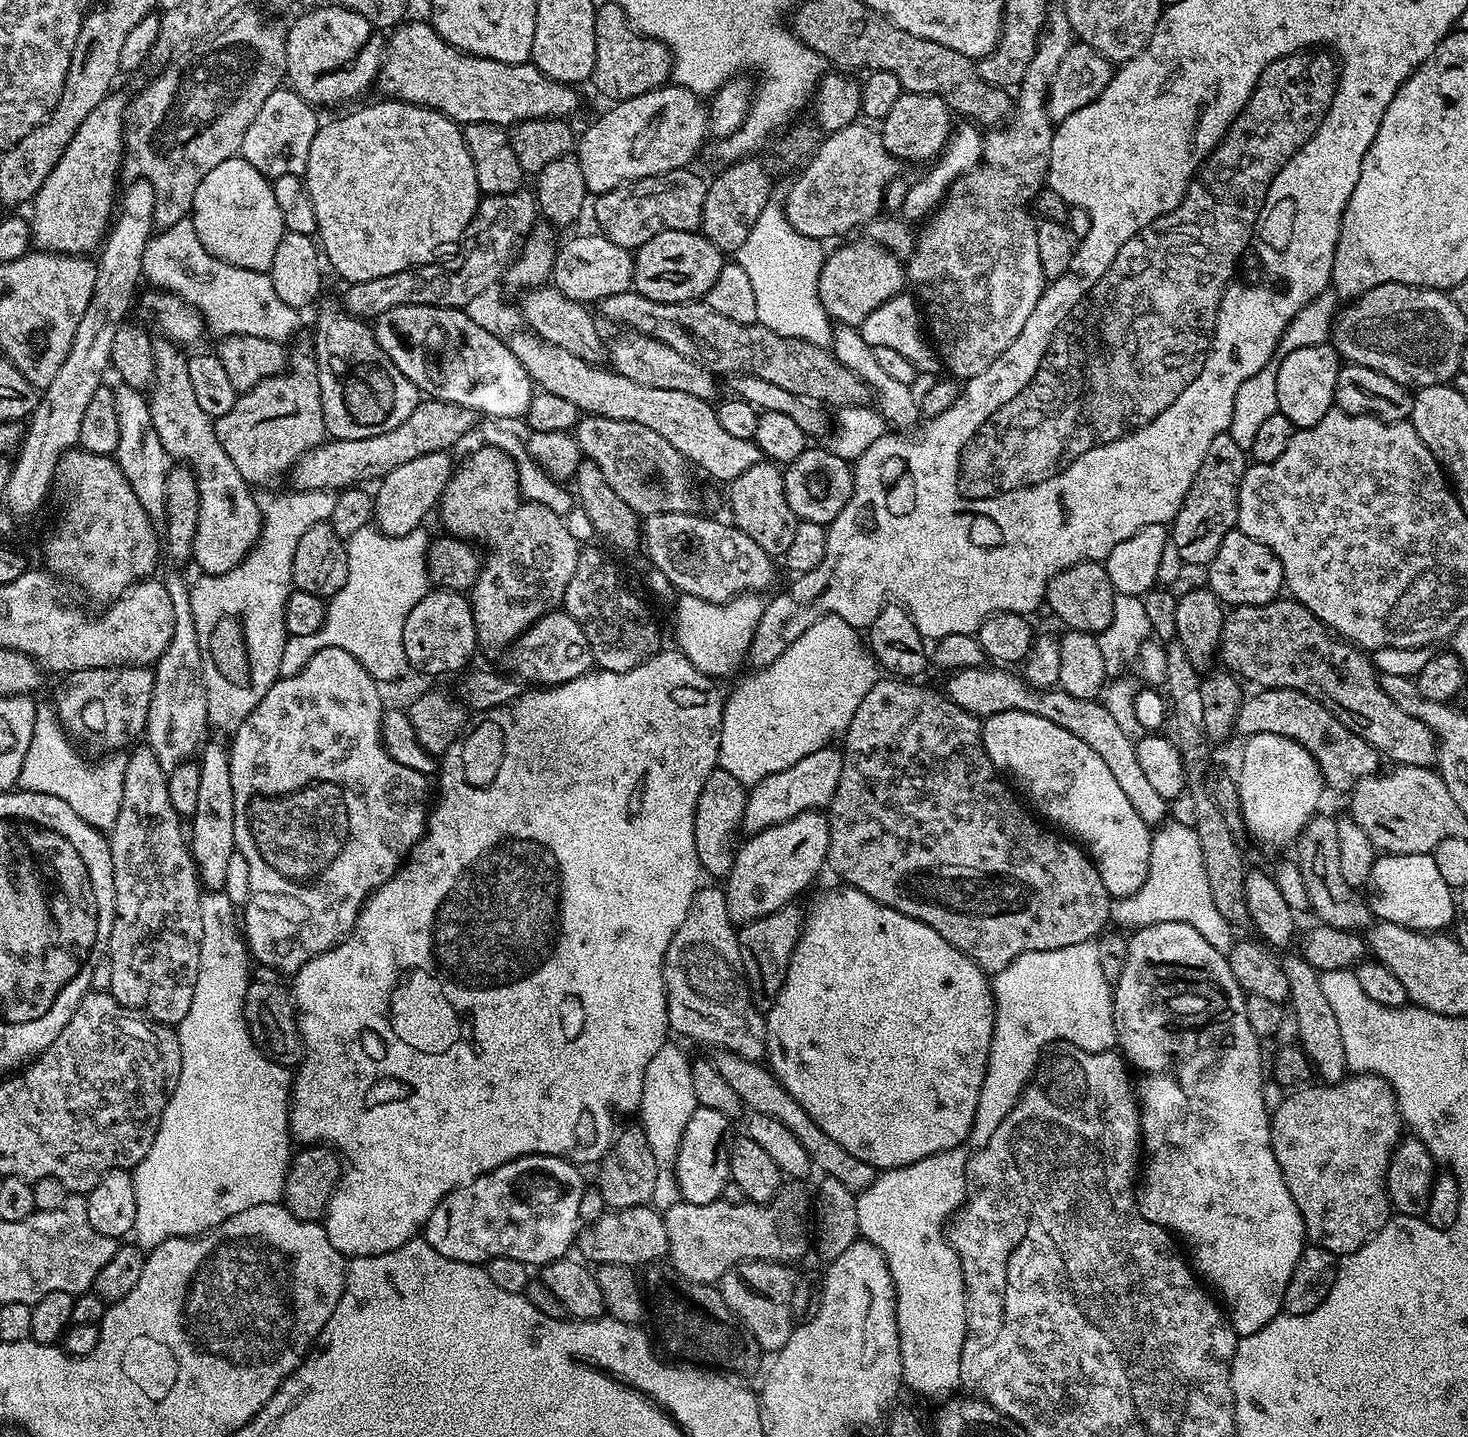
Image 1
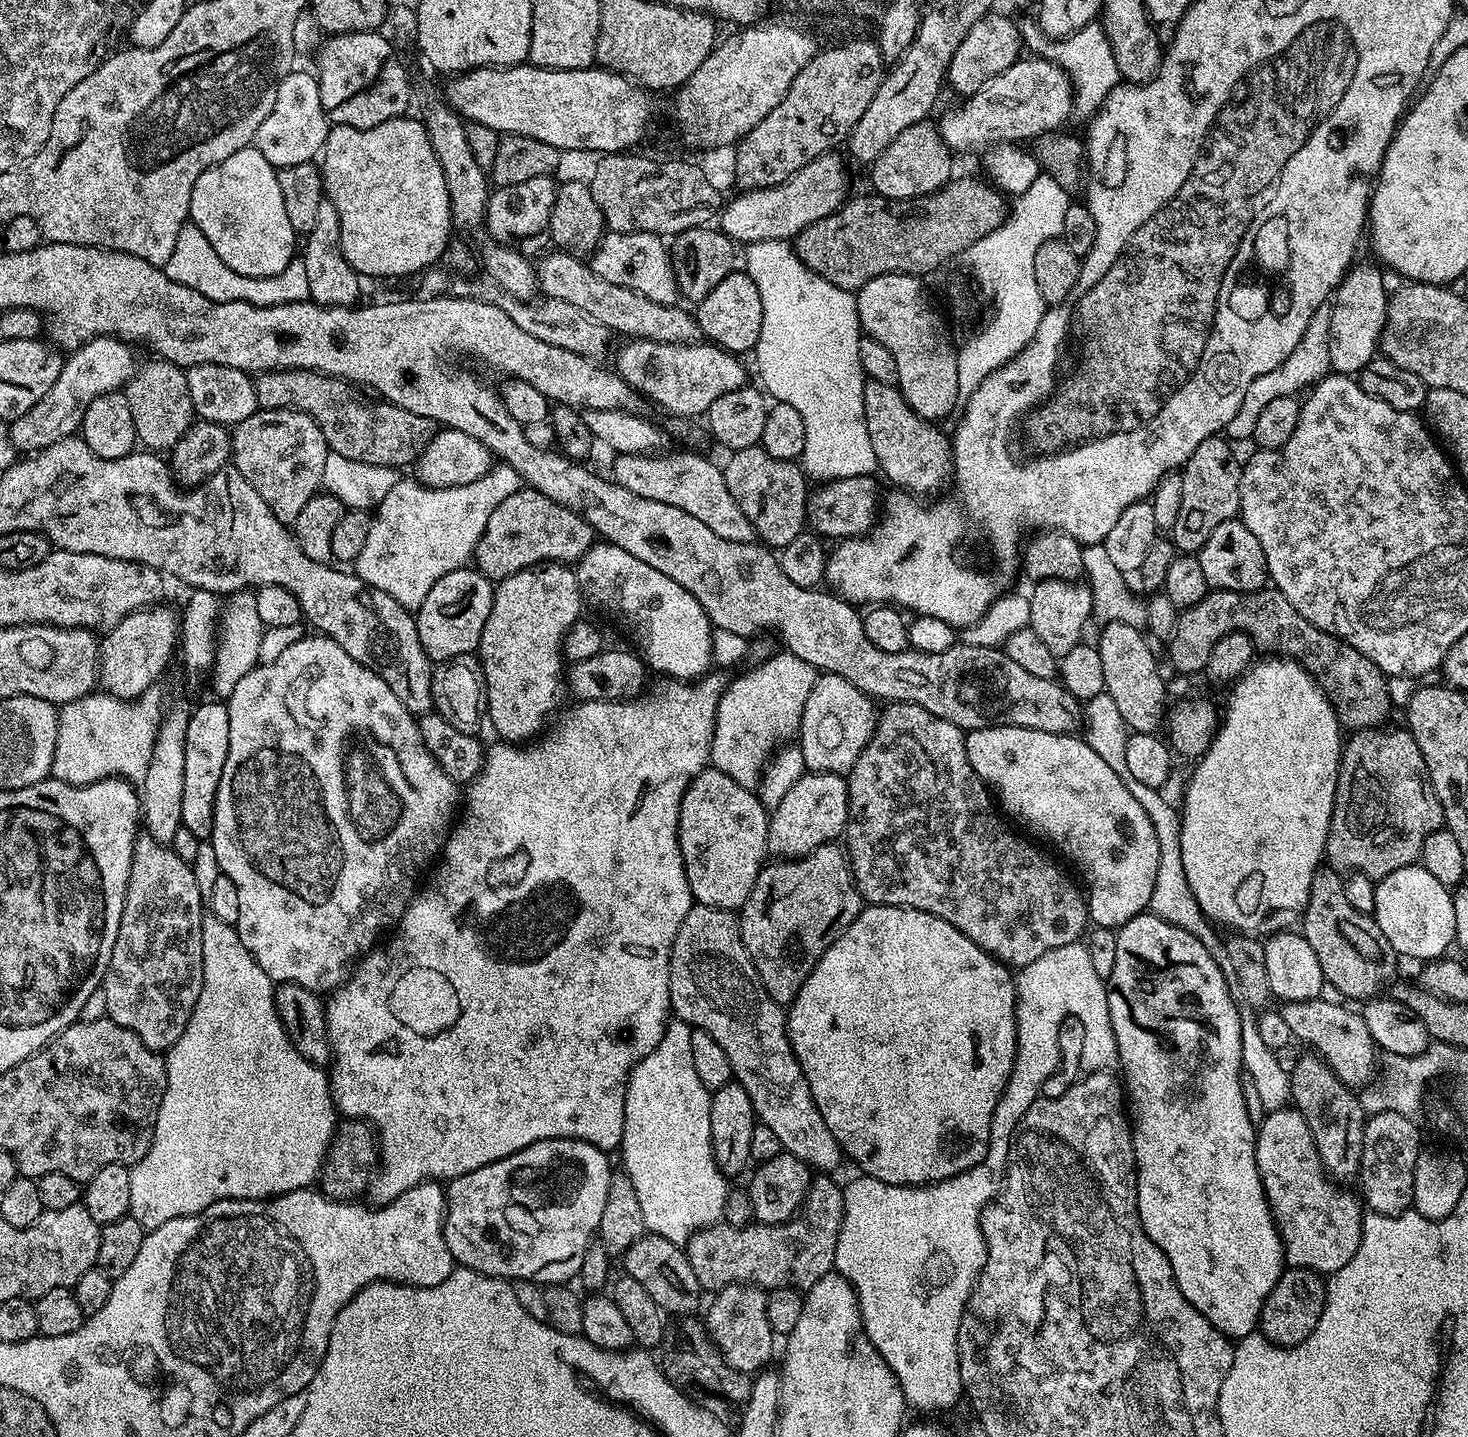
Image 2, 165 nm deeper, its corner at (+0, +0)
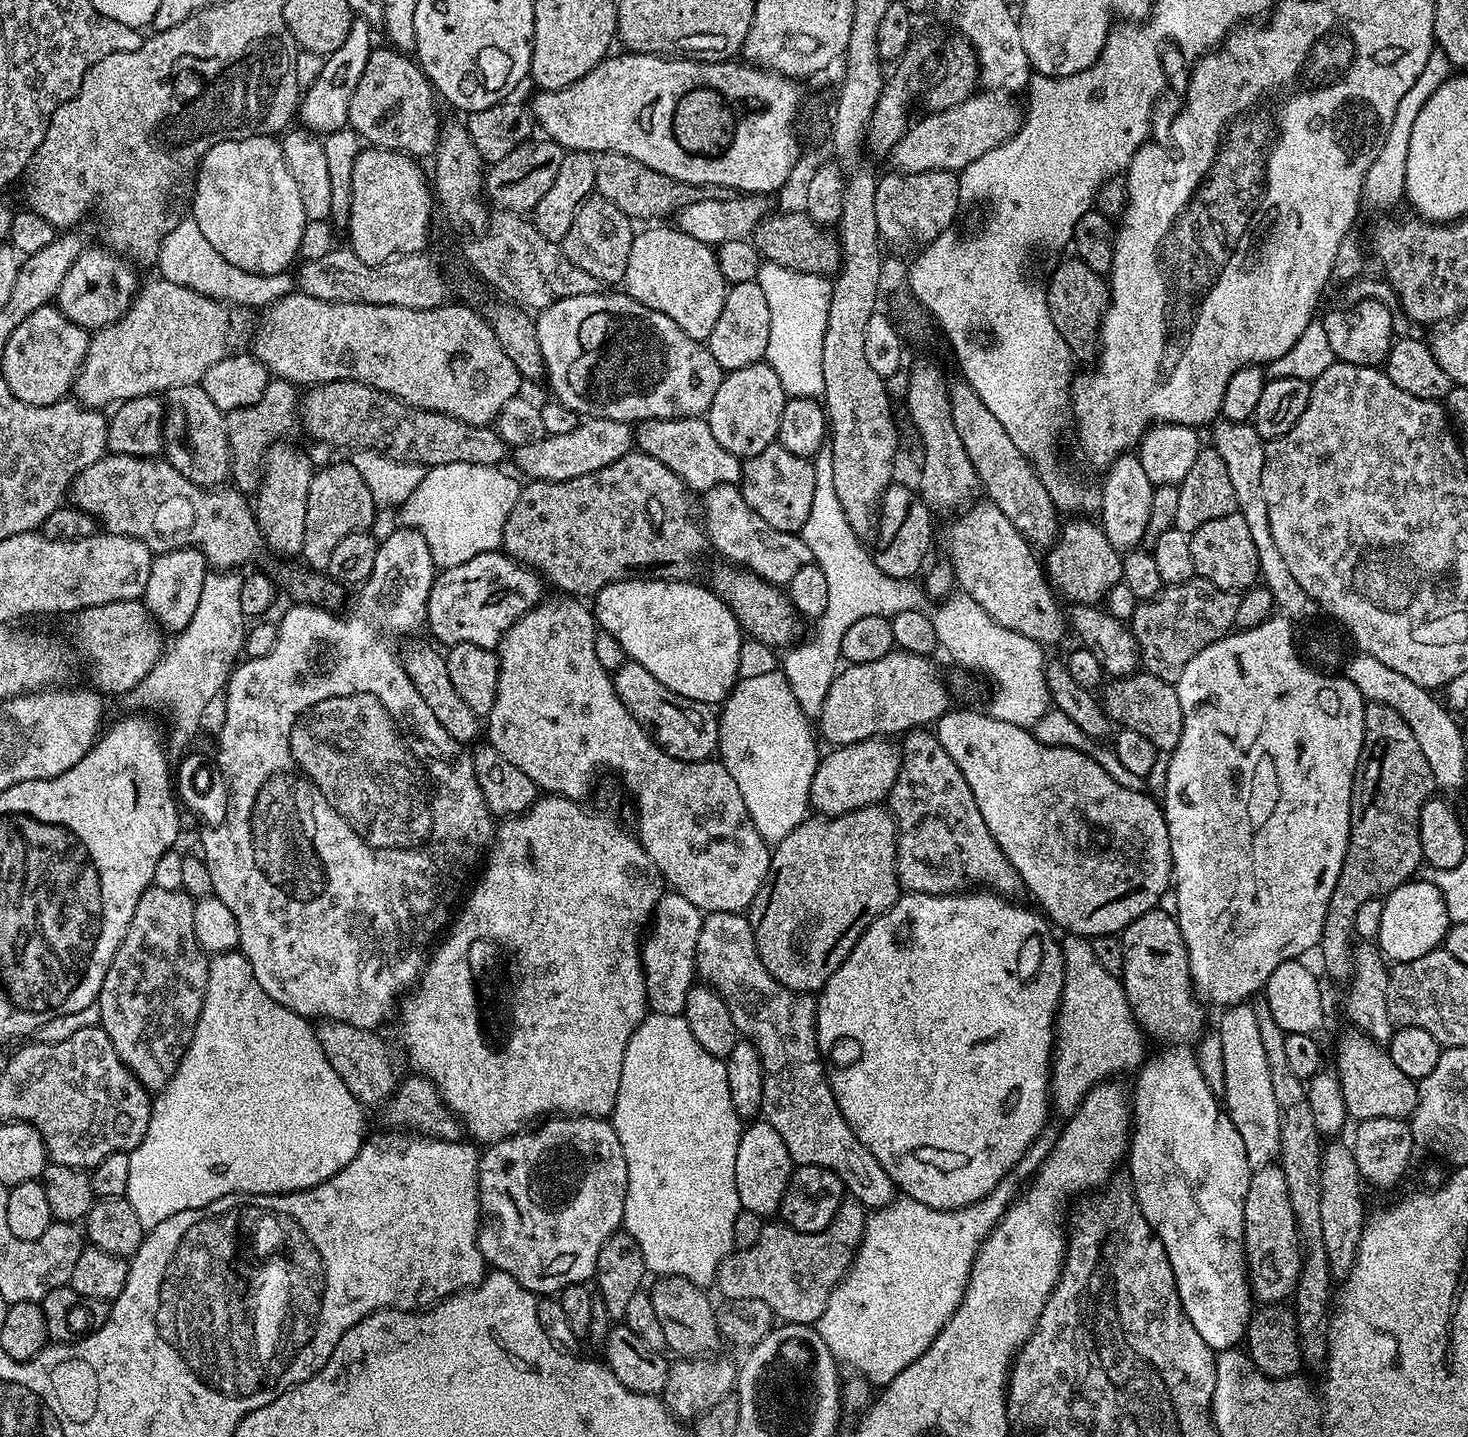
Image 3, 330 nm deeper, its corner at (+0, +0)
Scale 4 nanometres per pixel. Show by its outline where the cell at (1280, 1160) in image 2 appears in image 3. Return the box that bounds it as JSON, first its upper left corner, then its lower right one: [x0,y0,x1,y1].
[1244,1162,1303,1306]

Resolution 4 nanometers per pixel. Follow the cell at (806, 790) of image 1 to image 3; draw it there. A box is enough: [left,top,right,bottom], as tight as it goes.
[818,650,950,746]

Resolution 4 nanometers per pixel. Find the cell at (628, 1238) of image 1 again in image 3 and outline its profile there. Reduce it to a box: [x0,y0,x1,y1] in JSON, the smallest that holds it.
[650,1276,722,1358]

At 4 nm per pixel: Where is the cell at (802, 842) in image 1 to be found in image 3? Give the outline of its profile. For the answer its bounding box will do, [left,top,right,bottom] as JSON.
[809,738,900,818]

